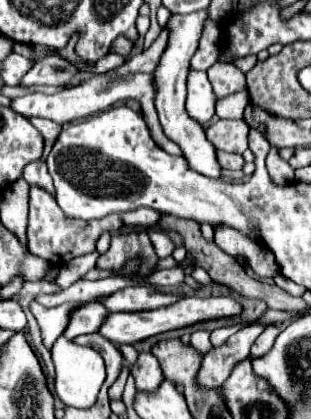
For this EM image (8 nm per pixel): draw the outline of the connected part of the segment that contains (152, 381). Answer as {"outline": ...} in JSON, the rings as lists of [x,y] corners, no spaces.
{"outline":[[[139,353],[137,361],[129,367],[129,371],[139,391],[153,391],[163,381],[163,373],[159,371],[159,361],[151,353]]]}

